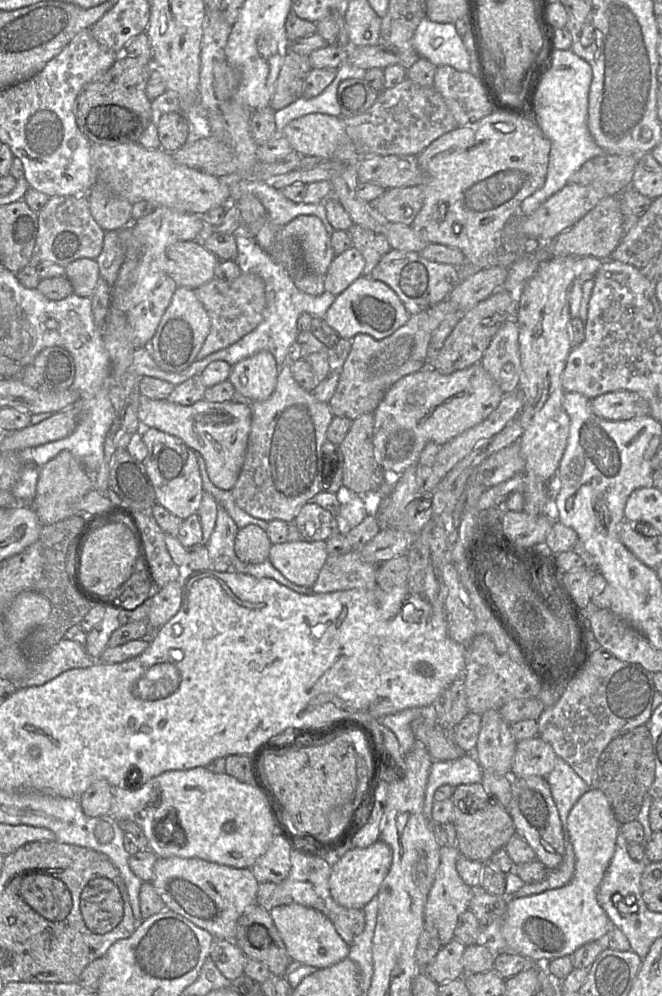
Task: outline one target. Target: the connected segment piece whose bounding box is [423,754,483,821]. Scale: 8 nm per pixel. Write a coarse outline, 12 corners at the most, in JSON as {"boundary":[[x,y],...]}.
{"boundary":[[473,754],[433,761],[425,791],[431,821],[439,787],[481,783],[483,769]]}

